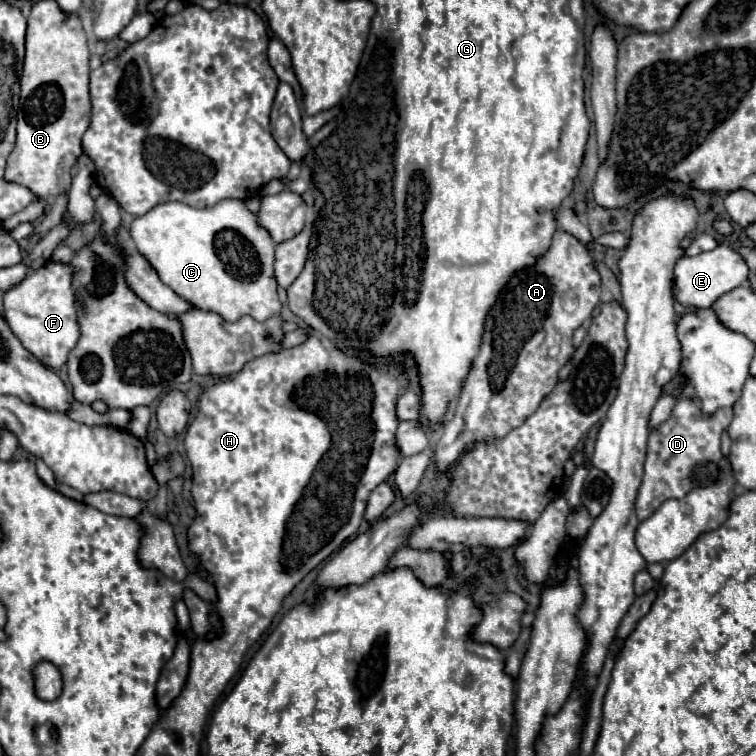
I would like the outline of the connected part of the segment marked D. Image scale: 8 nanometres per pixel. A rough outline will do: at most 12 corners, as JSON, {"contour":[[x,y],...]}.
{"contour":[[679,399],[651,429],[639,521],[685,497],[697,465],[723,457],[733,411]]}

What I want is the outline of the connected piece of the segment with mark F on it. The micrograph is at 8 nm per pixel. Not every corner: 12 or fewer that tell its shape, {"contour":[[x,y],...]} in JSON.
{"contour":[[47,261],[5,293],[23,347],[61,369],[79,339],[69,265]]}

